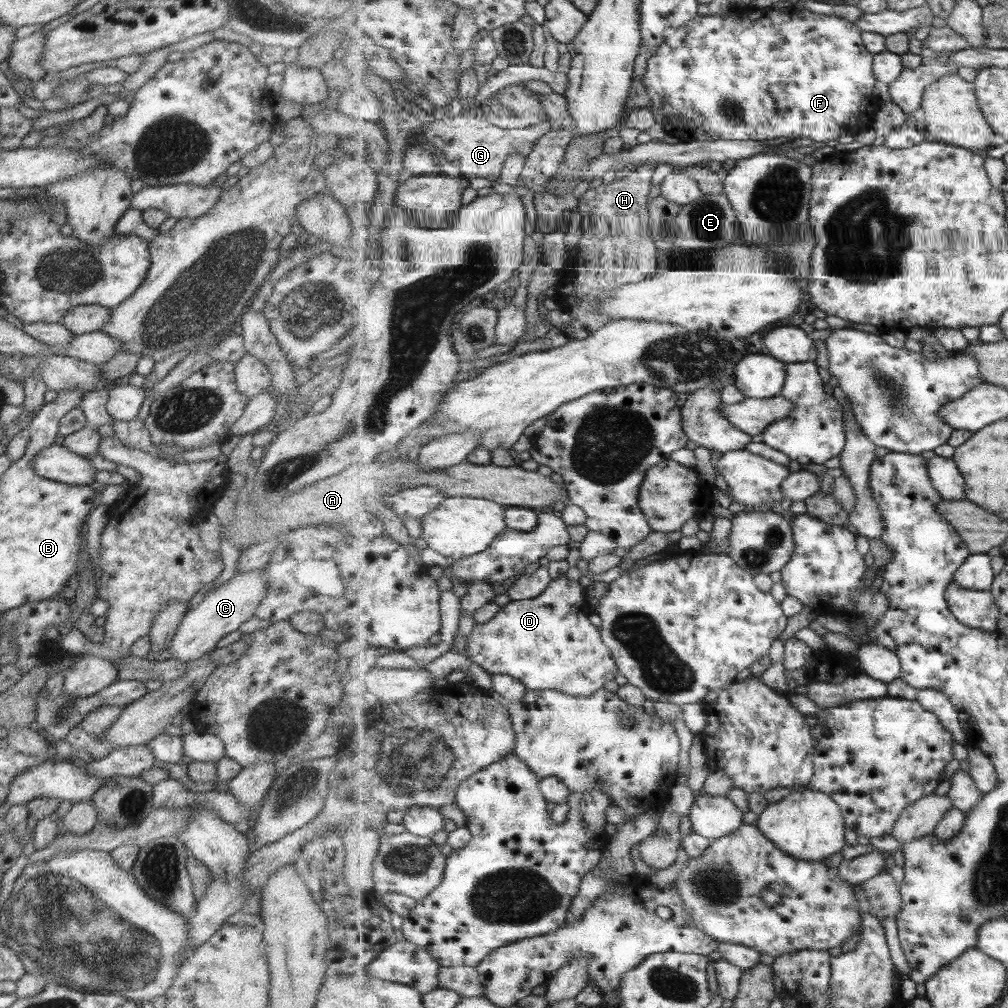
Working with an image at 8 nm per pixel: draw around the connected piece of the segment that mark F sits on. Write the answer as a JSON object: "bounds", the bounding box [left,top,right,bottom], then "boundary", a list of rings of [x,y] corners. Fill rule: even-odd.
{"bounds":[644,8,881,143],"boundary":[[[771,8],[771,9],[763,9],[763,10],[755,10],[755,12],[749,12],[749,10],[737,10],[735,12],[733,9],[725,14],[713,14],[713,15],[697,15],[691,22],[683,25],[681,28],[678,28],[678,31],[675,31],[673,34],[670,34],[664,41],[663,44],[660,44],[656,51],[651,55],[651,58],[648,60],[647,72],[644,74],[644,85],[648,90],[649,96],[652,100],[652,111],[658,125],[661,125],[665,130],[667,135],[671,137],[675,137],[680,142],[694,142],[694,141],[719,141],[719,140],[741,140],[741,141],[781,141],[784,139],[789,139],[794,143],[802,143],[802,142],[822,142],[827,143],[831,140],[837,141],[839,136],[851,135],[853,137],[857,136],[859,132],[865,132],[869,130],[871,127],[874,128],[876,122],[876,114],[878,113],[878,109],[880,108],[881,101],[873,95],[875,92],[875,82],[877,82],[877,77],[874,73],[874,53],[870,51],[866,47],[862,37],[863,31],[856,25],[856,23],[851,22],[850,20],[844,19],[839,16],[827,16],[827,15],[819,15],[815,14],[813,11],[810,11],[807,8],[803,8],[801,10],[797,10],[797,12],[793,12],[793,16],[791,14],[785,14],[785,12],[779,12],[779,9]]]}

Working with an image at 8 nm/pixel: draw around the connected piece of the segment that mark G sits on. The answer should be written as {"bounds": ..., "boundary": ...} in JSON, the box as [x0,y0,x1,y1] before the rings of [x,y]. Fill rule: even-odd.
{"bounds":[419,105,551,183],"boundary":[[[479,105],[462,111],[457,118],[436,118],[432,123],[422,126],[419,131],[426,139],[426,145],[441,151],[449,163],[460,168],[460,176],[469,180],[487,178],[491,183],[500,182],[501,168],[511,154],[519,154],[527,160],[537,142],[551,131],[551,120],[544,120],[525,129],[503,130],[493,126]]]}

